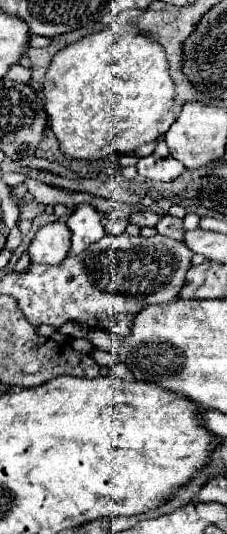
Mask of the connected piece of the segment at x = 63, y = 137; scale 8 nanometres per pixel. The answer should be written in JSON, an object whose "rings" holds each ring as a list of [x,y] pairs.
{"rings":[[[111,23],[105,31],[91,33],[55,53],[43,83],[45,111],[59,149],[73,159],[103,159],[113,153],[129,155],[137,147],[159,139],[173,123],[173,81],[161,45],[129,25]]]}

